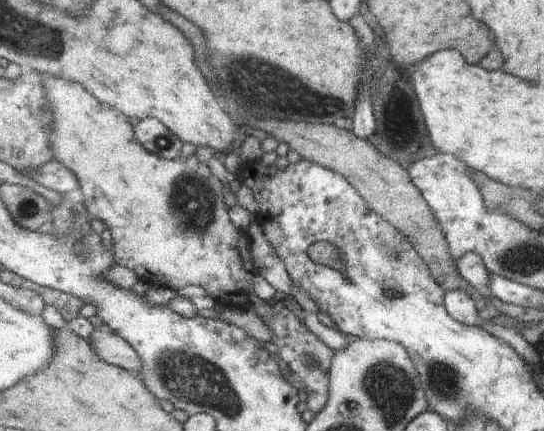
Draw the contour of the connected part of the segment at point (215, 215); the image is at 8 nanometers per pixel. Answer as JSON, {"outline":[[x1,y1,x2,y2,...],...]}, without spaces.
{"outline":[[44,77,44,83,46,83,46,91,48,91,48,99,52,103,54,109,54,133,52,133,52,149,54,155,56,155,56,160,60,163,64,163,66,167,70,167,78,179,80,179,80,189,81,193,84,195,83,204,86,209,94,215,95,218,100,219,112,233,113,240,113,253,115,257,116,264,130,268,132,271,138,273,140,277,144,280,149,280,151,283,155,283,158,286,170,285,176,289,181,289,188,285,198,285,204,289,208,295,213,297,220,304,234,305,236,307,244,307,250,309,274,331,274,336,268,338,270,341,278,347,279,356,293,372,293,375,298,380,301,380,305,385,305,391,308,394,308,398,305,401,307,408,312,411,312,413,320,413,322,409,326,407,326,403,329,400,330,395,330,367,332,367,332,359,334,359,334,350,322,341,315,333,312,333,308,329,307,322,305,319,299,319,290,309,282,308,278,313,272,309,272,305,260,299,256,293,254,293,254,277,257,276,258,272,257,264,253,258,253,245,251,244,250,238,242,229,236,229,234,223,230,221,228,216,228,206,226,205,223,197,223,189,226,188,220,180,218,180,208,168,207,163,200,161,196,157,196,153,192,157,181,157,174,160,162,159,158,154,150,153,149,150,141,144,140,141,134,135,134,127,128,123,127,117,124,117,124,113,118,113,114,109,110,109,110,105,104,105,102,101,98,101,94,95,90,95,82,85,74,83,74,81,66,81,66,79,56,79,56,77]]}

